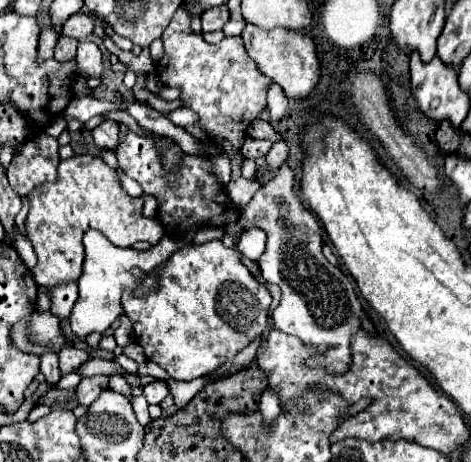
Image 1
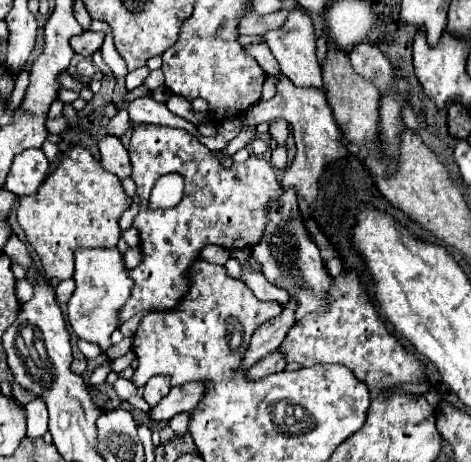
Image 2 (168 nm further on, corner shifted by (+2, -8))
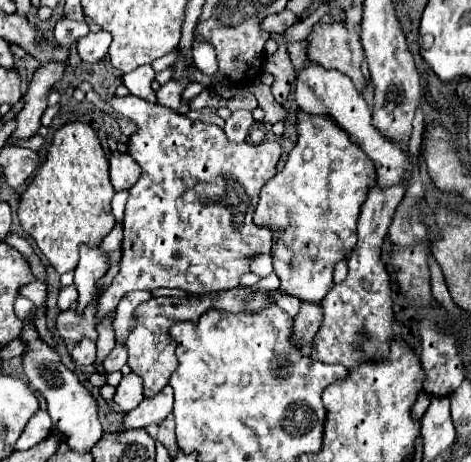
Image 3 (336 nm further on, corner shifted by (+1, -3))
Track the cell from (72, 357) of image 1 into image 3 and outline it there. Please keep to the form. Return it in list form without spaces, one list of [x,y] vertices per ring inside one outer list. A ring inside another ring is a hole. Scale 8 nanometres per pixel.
[[[81,339],[75,349],[71,351],[71,357],[77,365],[91,365],[95,363],[95,357],[97,357],[97,349],[95,349],[95,343],[91,339]]]

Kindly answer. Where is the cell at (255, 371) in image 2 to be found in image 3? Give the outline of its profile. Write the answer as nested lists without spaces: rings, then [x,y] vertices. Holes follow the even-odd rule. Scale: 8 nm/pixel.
[[[301,303],[301,311],[295,317],[295,329],[291,339],[297,345],[313,341],[315,333],[321,327],[321,321],[323,321],[323,309],[319,303]]]

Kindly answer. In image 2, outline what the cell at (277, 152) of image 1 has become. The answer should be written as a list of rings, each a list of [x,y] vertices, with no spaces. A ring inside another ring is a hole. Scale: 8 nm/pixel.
[[[276,120],[270,124],[270,136],[278,142],[278,146],[286,144],[288,138],[288,122],[286,120]]]

